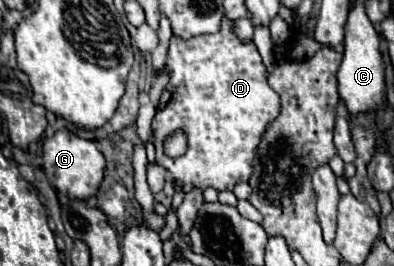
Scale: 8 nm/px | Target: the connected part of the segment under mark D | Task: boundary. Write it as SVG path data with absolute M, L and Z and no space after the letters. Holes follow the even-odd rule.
M222 18L222 28L216 34L196 36L190 40L180 40L172 36L168 60L164 72L172 72L166 90L170 92L168 100L160 100L156 116L152 120L154 128L154 144L156 144L156 162L164 166L174 180L178 180L188 192L190 188L216 188L216 190L232 190L236 182L246 182L252 174L252 160L258 150L258 142L262 140L262 130L266 130L266 122L274 122L278 116L278 94L266 82L266 68L254 44L242 44L232 32L232 20ZM174 130L182 130L188 140L188 148L182 156L170 158L164 154L164 140L174 134Z

